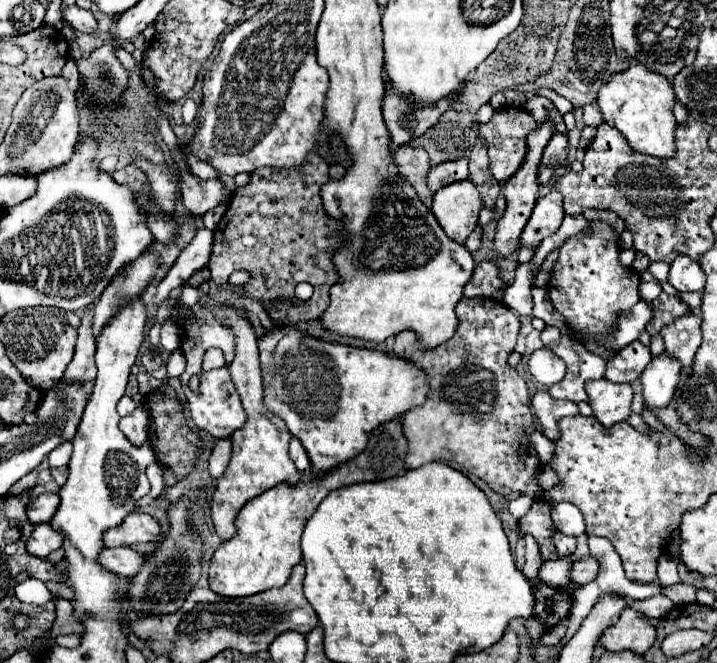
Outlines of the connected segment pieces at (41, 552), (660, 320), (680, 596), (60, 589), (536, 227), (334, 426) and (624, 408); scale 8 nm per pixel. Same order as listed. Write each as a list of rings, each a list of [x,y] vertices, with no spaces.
[[[36,524],[32,536],[26,542],[26,550],[32,556],[46,558],[50,552],[58,550],[62,546],[62,534],[52,530],[50,524]]]
[[[662,292],[658,296],[658,306],[654,306],[654,318],[648,322],[646,332],[652,336],[658,336],[662,326],[668,326],[668,322],[672,322],[688,312],[692,312],[692,308],[686,302],[682,302],[678,296],[668,296]]]
[[[680,582],[674,586],[668,586],[662,590],[662,594],[666,594],[674,604],[688,604],[688,602],[696,602],[696,588],[692,584]]]
[[[46,582],[46,588],[48,588],[52,594],[58,594],[58,596],[62,596],[62,598],[66,598],[66,600],[72,600],[72,598],[74,598],[72,588],[70,588],[68,584],[64,584],[64,582]]]
[[[548,192],[546,196],[538,198],[534,212],[520,236],[522,246],[538,246],[546,236],[552,236],[564,218],[564,208],[560,202],[558,192]]]
[[[294,328],[288,330],[282,336],[280,344],[274,348],[272,362],[264,366],[262,378],[264,406],[272,414],[280,416],[292,436],[296,436],[304,444],[314,472],[326,472],[332,466],[354,458],[366,448],[372,428],[398,414],[404,414],[414,406],[424,404],[428,396],[428,378],[424,378],[424,370],[420,370],[420,366],[412,366],[412,362],[402,362],[402,358],[396,358],[388,352],[328,342]]]
[[[606,378],[588,380],[586,392],[590,396],[588,404],[592,406],[594,416],[606,428],[628,420],[628,416],[632,414],[630,404],[634,398],[634,390],[630,384],[616,384]]]

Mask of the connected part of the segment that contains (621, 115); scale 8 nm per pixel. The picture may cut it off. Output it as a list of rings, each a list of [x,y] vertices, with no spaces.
[[[632,64],[628,70],[612,74],[612,78],[600,88],[596,104],[604,122],[618,128],[634,150],[658,158],[674,156],[674,90],[668,78],[648,70],[644,64]]]

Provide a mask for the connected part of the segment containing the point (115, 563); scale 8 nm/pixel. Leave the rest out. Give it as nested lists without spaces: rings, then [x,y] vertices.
[[[122,546],[122,548],[104,548],[100,554],[100,564],[124,578],[134,578],[140,572],[140,566],[144,566],[150,560],[150,554],[138,552],[134,548]]]

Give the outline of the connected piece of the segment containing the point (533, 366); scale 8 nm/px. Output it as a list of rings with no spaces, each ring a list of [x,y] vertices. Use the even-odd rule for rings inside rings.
[[[540,348],[540,350],[536,350],[536,352],[530,356],[530,360],[528,360],[528,368],[530,368],[532,376],[534,376],[540,384],[544,384],[544,386],[548,386],[548,388],[550,388],[552,384],[560,382],[560,380],[564,378],[564,374],[566,374],[564,362],[562,362],[556,354],[552,354],[550,348]]]

